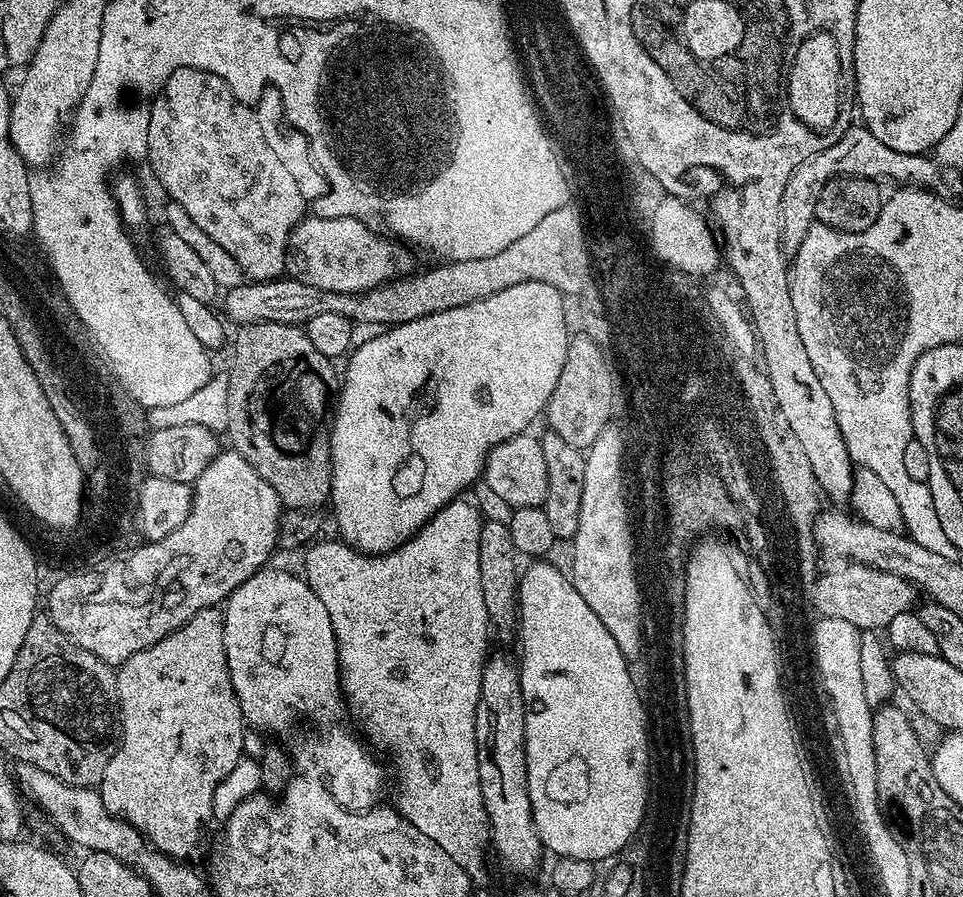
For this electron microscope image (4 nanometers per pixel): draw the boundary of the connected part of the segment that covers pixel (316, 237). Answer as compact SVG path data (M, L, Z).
M309 215L296 225L288 239L284 263L287 275L318 290L334 292L366 292L387 284L397 275L400 256L391 244L393 241L387 235L379 236L372 228L375 227L353 216L322 218Z

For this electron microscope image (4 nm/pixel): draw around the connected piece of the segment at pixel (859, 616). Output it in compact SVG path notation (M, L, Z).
M865 564L843 565L833 572L826 571L816 577L816 583L811 588L810 604L817 608L820 616L842 618L858 629L884 630L898 614L909 611L916 600L918 589L908 580L898 578L898 574L888 574L886 570L874 570Z

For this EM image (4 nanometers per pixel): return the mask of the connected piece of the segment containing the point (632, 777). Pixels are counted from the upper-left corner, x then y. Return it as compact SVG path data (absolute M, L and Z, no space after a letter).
M532 562L527 569L523 569L520 586L518 589L518 637L520 636L520 644L524 647L524 653L518 656L518 667L520 670L520 681L522 682L522 698L524 699L524 713L526 714L526 770L528 771L528 785L530 786L530 802L534 810L534 826L538 830L538 838L541 844L549 853L553 852L553 857L559 858L580 858L591 860L593 862L606 858L607 856L616 856L627 846L632 840L632 835L636 831L641 831L642 825L645 823L645 812L648 811L648 795L650 791L650 783L648 784L648 717L649 713L645 709L645 703L641 700L641 694L637 688L637 681L632 676L632 672L628 669L630 664L629 657L622 654L622 650L618 650L618 642L614 642L614 638L610 638L610 630L606 630L606 626L602 626L602 618L598 618L598 614L594 614L594 610L590 610L590 606L586 606L582 594L578 594L578 590L572 585L571 579L567 575L564 576L552 564L544 564L548 562Z

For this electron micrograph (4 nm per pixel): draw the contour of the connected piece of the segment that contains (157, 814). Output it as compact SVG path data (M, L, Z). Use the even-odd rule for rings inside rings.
M215 608L198 610L194 618L187 620L181 628L174 630L166 638L154 642L146 650L138 650L125 664L119 665L116 672L116 702L120 705L120 719L118 731L120 742L116 745L114 758L106 766L106 774L98 786L98 791L106 810L112 816L125 820L127 824L133 824L143 836L147 836L151 843L155 844L161 852L167 852L169 856L181 861L191 861L191 856L200 848L200 839L204 836L204 823L213 819L212 803L214 802L214 790L224 781L226 774L238 766L238 762L245 755L244 732L246 725L242 708L238 706L238 698L234 694L234 686L230 682L230 670L224 669L223 648L220 645L220 618L216 615Z

